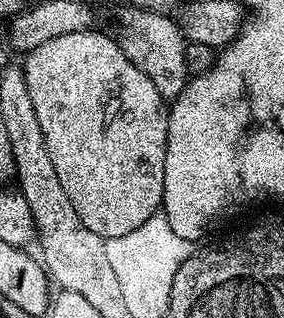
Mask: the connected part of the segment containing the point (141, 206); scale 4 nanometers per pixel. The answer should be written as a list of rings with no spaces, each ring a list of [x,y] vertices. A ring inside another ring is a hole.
[[[98,29],[81,31],[80,33],[64,33],[64,37],[56,37],[56,41],[44,41],[36,49],[32,49],[25,56],[24,70],[28,81],[28,93],[32,96],[32,106],[36,108],[36,117],[40,121],[40,129],[44,132],[44,145],[48,145],[48,154],[52,157],[52,165],[56,169],[56,177],[60,177],[60,185],[64,193],[68,193],[68,201],[72,201],[72,209],[76,209],[76,217],[84,221],[92,233],[101,239],[115,239],[124,237],[124,233],[132,233],[132,229],[140,229],[148,217],[159,214],[164,193],[164,157],[166,156],[166,142],[168,141],[168,103],[162,94],[128,61],[122,52],[122,46],[117,38],[101,35]]]

